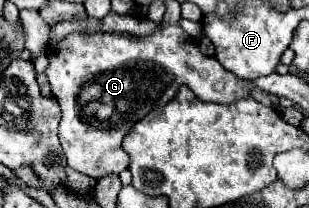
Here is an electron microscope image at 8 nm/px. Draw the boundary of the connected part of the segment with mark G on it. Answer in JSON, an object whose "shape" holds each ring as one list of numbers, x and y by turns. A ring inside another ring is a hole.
{"shape":[[159,24,151,36,143,36,137,40,133,40,130,33,75,32,61,38,55,46,49,46,47,58,49,58,49,66,45,70,45,76,63,112,59,124,59,140,67,158,67,166,95,180,107,174,119,174,127,168,129,156,121,148,123,136,131,130,131,126,137,120,147,116,153,108,167,104,181,86,189,86,197,98,217,104,231,104,239,98,251,96,249,82,229,74,215,58,203,56,195,40,189,34,185,34,179,24,169,24,169,26]]}

